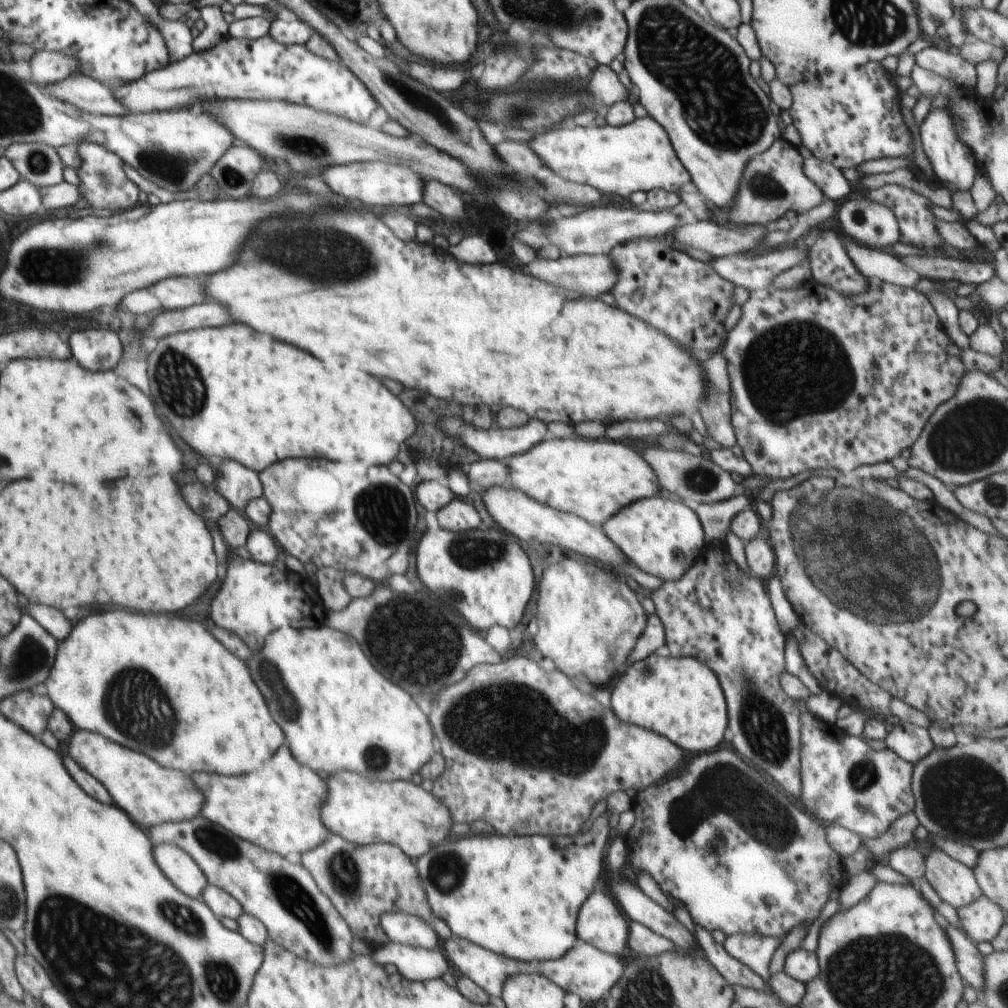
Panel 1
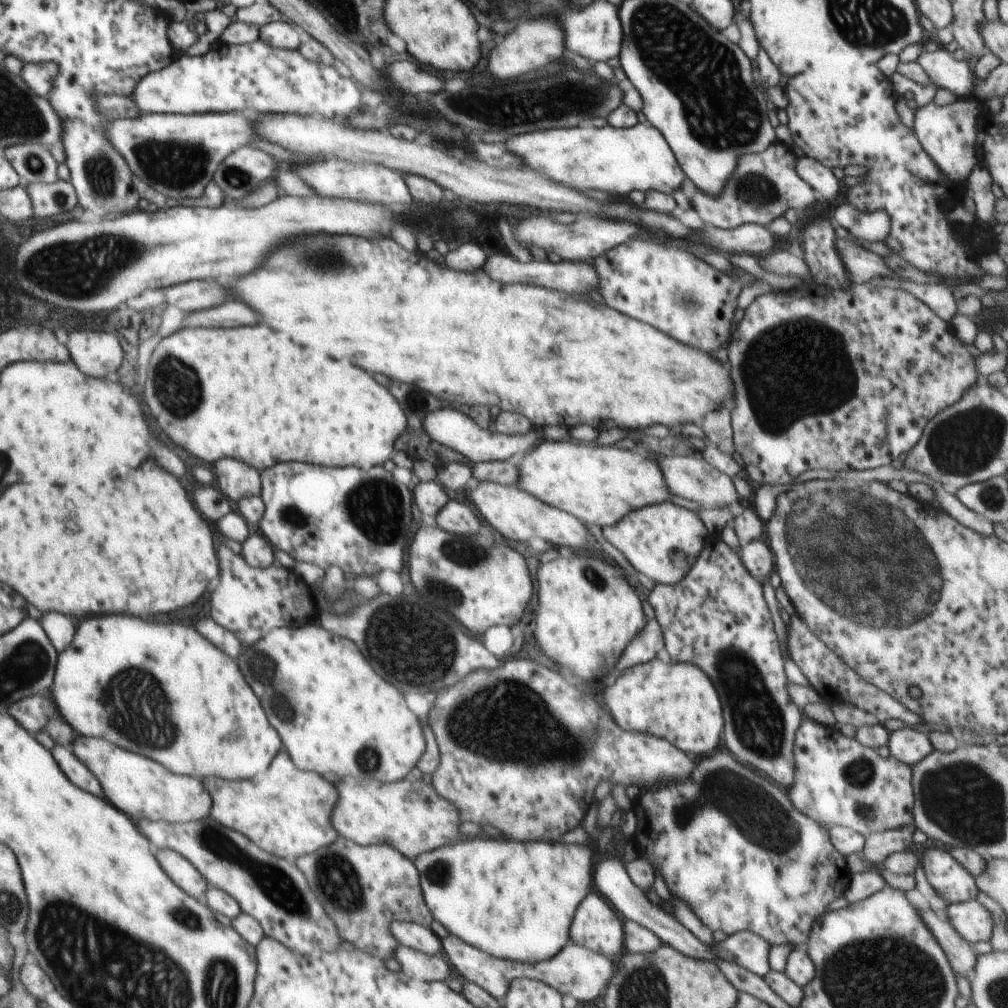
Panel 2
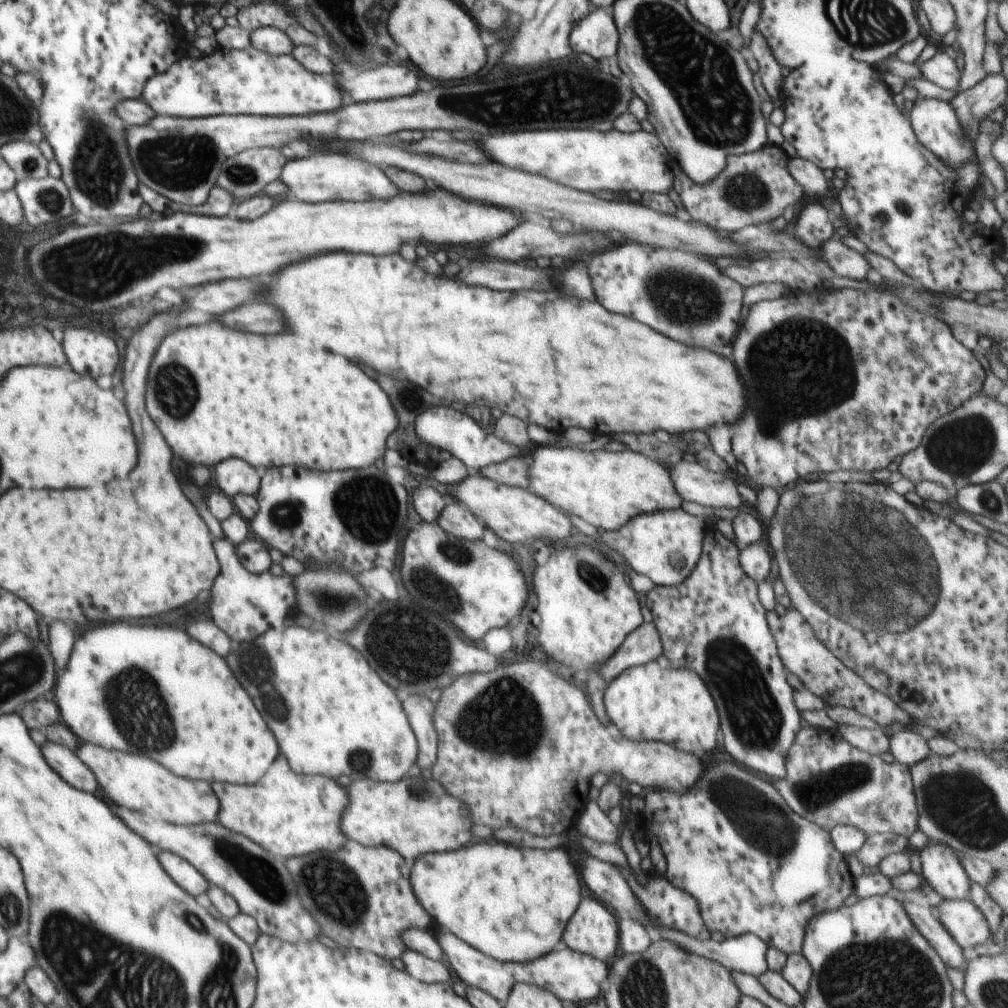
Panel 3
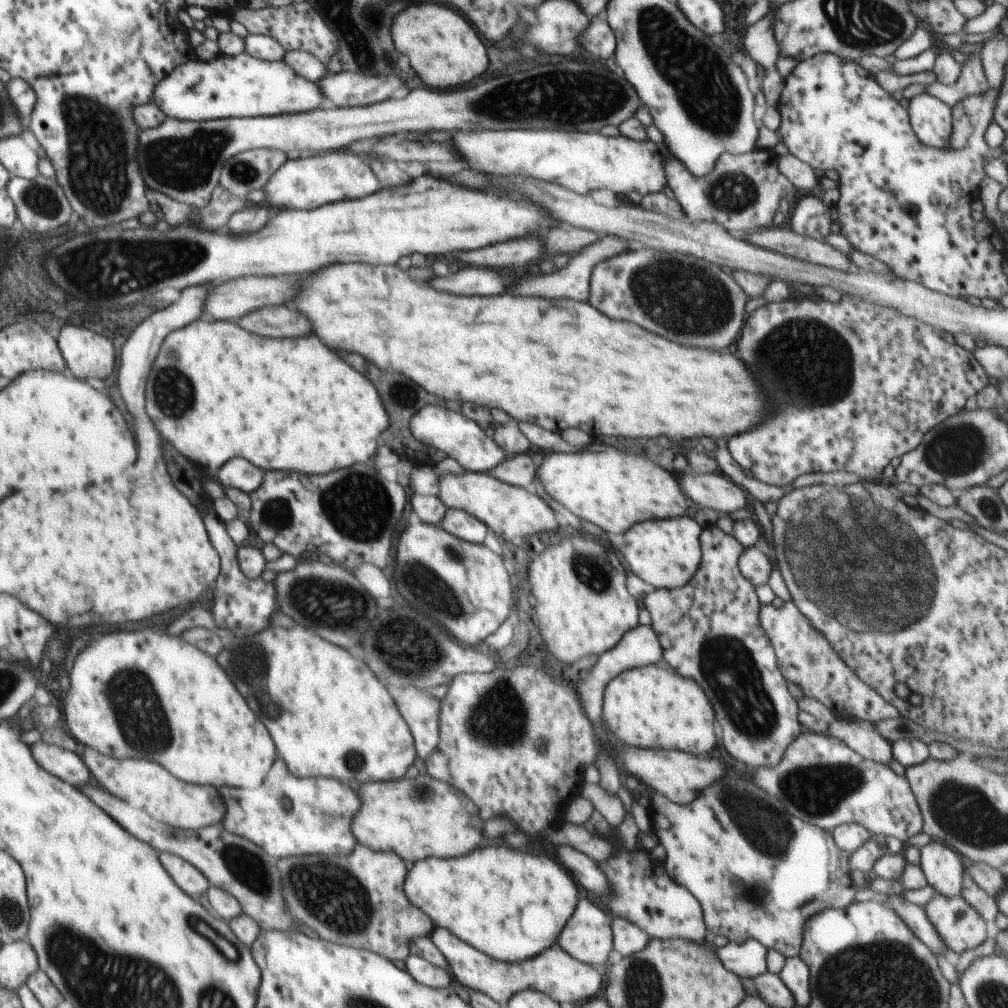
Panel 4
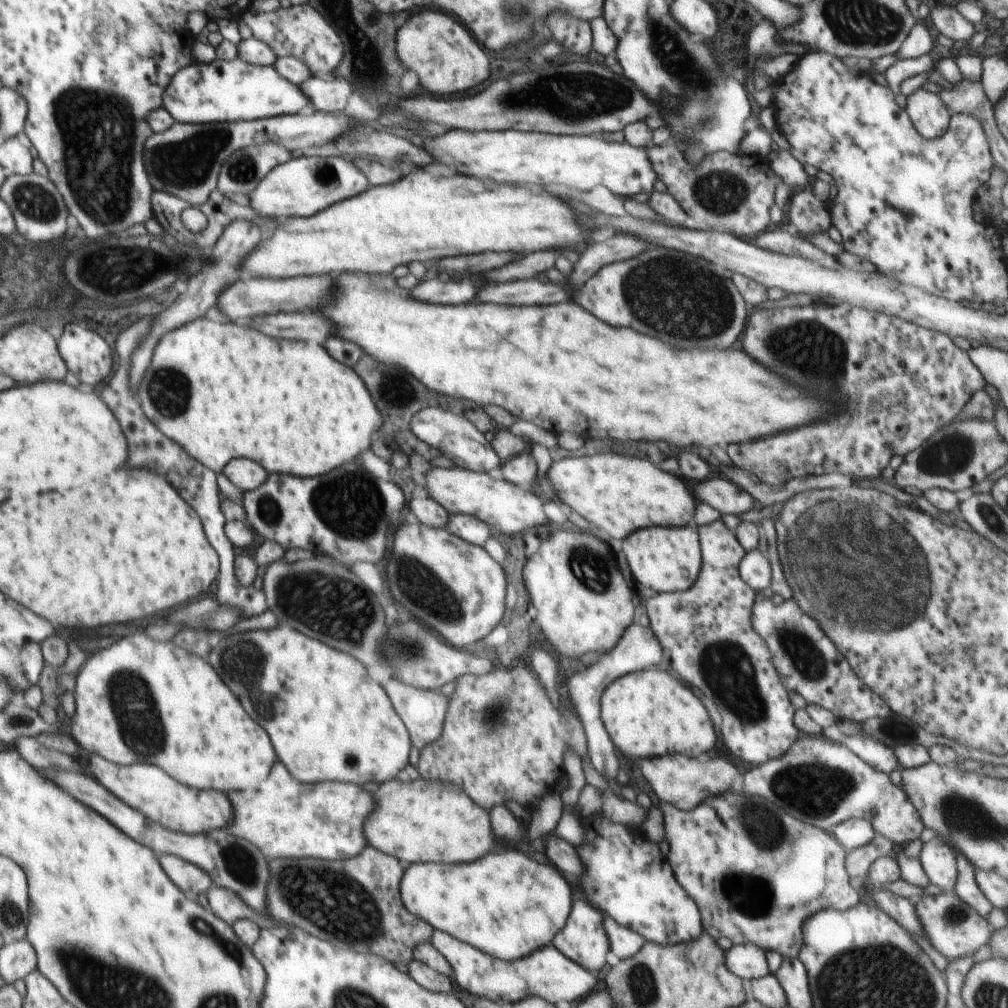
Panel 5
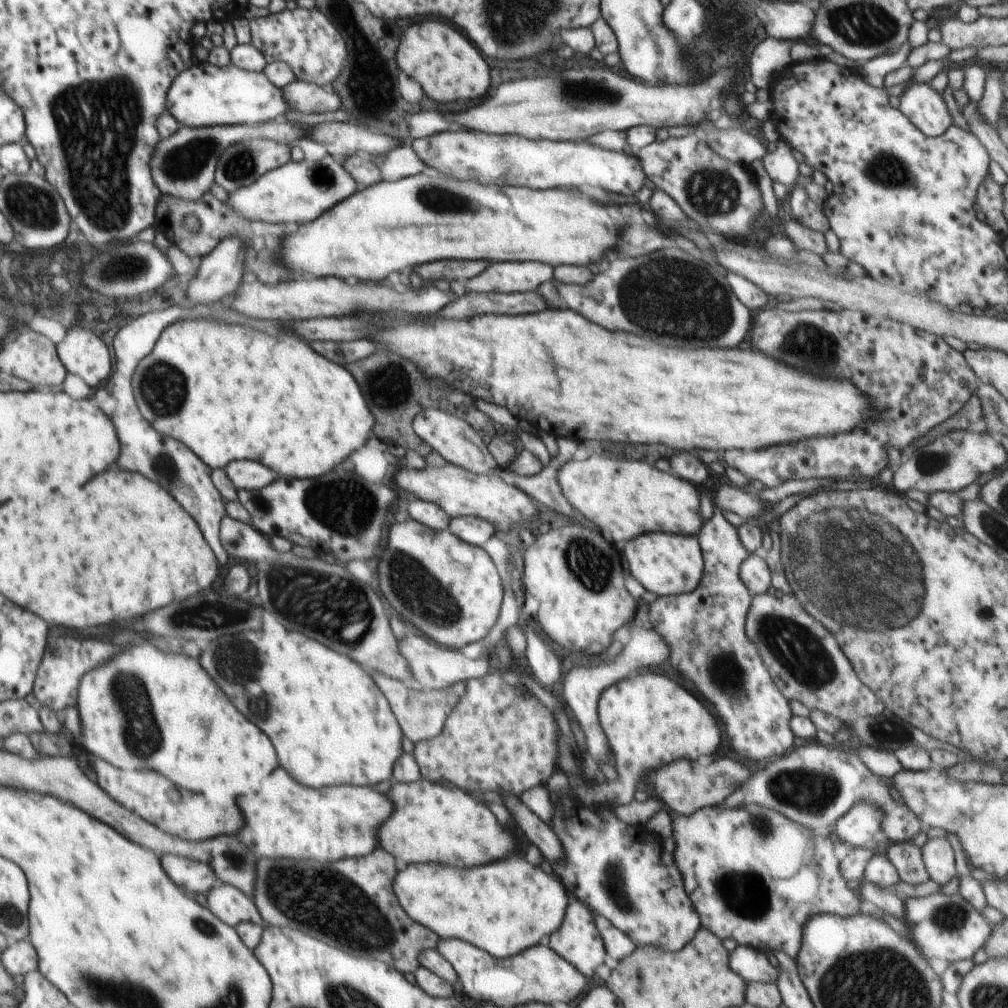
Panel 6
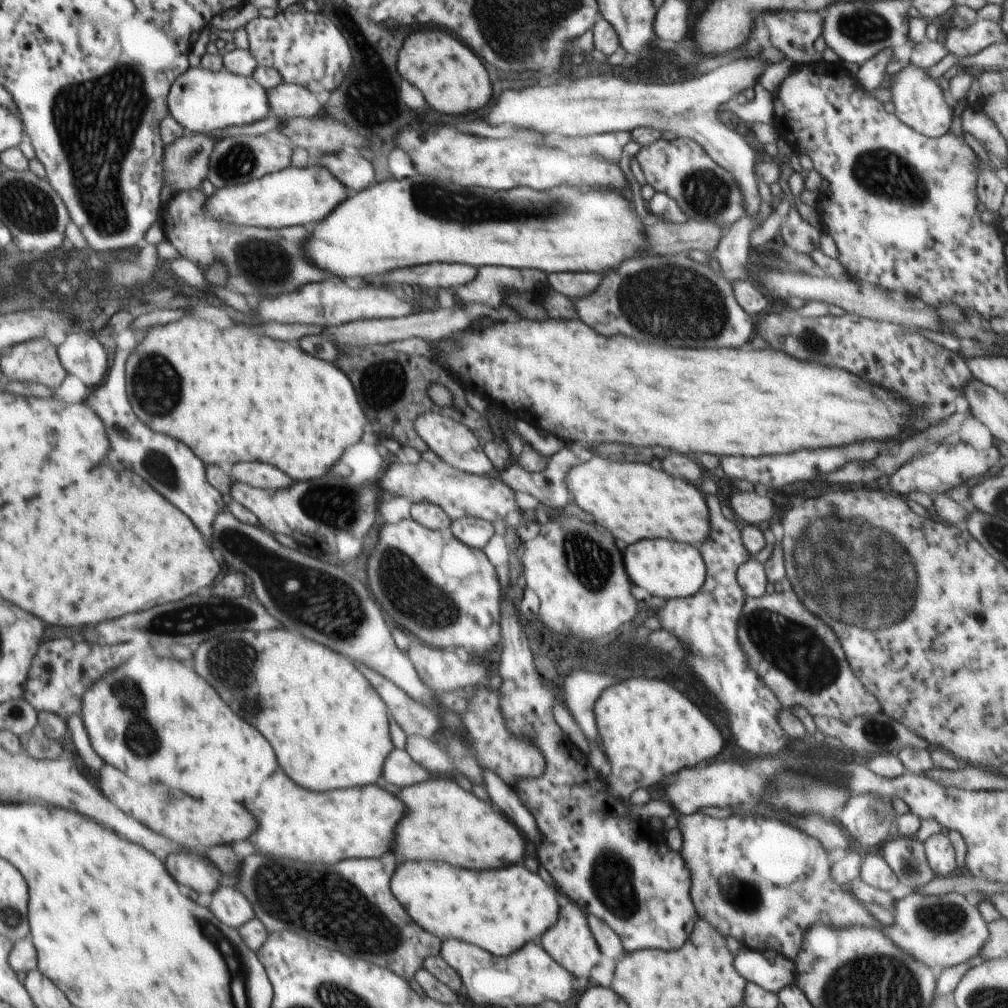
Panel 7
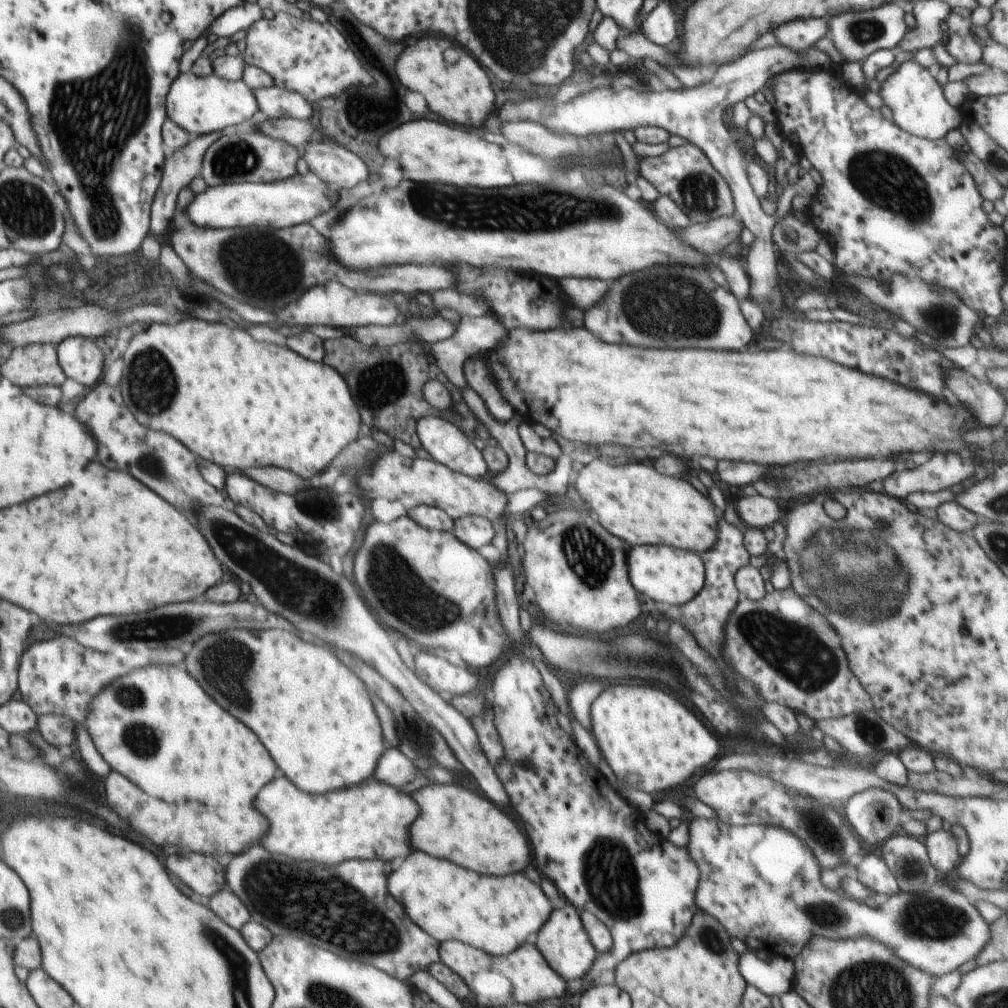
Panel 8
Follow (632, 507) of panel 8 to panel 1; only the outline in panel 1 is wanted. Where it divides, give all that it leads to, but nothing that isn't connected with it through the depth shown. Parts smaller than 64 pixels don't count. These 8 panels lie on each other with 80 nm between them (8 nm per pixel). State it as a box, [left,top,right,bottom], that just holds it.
[508,437,662,526]

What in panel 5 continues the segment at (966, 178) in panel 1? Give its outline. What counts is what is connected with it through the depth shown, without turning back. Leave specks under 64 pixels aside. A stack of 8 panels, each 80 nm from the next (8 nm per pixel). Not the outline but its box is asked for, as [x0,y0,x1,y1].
[904,89,952,139]

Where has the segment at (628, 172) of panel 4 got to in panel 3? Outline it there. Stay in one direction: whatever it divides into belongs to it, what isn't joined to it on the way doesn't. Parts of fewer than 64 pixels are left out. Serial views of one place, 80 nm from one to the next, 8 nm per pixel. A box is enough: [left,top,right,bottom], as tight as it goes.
[478,129,673,193]

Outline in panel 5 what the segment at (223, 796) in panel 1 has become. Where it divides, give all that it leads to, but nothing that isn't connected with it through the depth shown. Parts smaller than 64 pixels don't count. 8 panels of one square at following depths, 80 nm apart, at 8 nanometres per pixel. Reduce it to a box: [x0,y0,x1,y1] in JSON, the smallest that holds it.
[228,762,377,860]

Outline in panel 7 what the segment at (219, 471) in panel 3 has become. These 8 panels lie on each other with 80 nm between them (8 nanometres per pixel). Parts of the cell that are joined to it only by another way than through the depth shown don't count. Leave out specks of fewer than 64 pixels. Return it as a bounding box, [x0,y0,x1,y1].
[231,461,295,489]

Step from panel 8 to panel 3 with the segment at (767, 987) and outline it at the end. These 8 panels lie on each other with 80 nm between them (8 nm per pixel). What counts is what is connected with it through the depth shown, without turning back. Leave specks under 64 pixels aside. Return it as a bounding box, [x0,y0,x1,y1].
[656,928,768,977]

